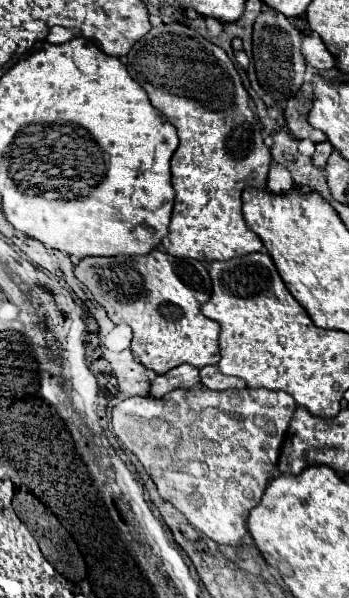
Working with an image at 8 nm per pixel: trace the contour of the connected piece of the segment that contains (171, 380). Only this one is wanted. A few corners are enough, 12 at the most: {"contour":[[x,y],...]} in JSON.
{"contour":[[195,366],[171,368],[151,382],[155,398],[201,384]]}

